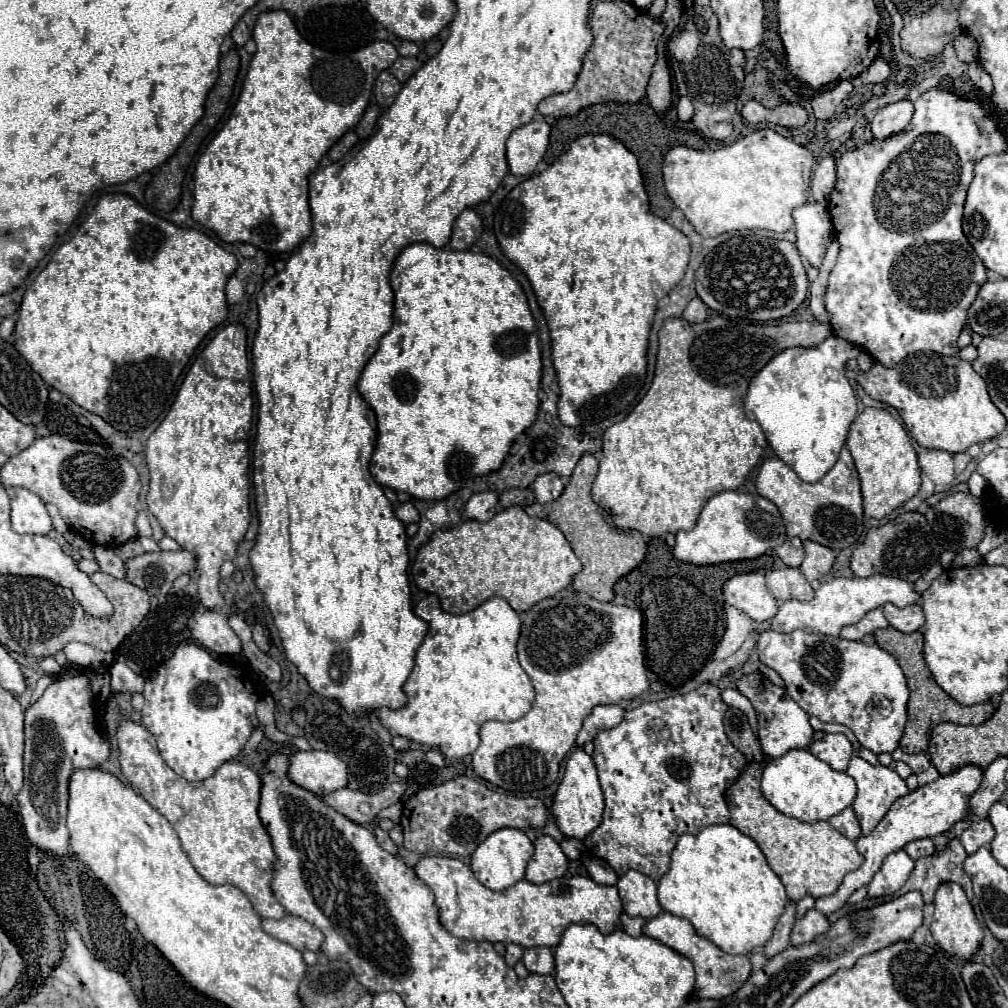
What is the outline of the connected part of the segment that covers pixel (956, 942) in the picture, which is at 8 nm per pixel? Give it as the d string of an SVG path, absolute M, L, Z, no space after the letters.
M942 882L938 886L938 890L934 894L934 920L932 920L930 932L942 950L946 950L948 954L960 956L964 960L970 960L976 954L976 950L980 948L984 932L982 932L982 928L974 916L974 910L966 898L966 892L962 890L960 884Z

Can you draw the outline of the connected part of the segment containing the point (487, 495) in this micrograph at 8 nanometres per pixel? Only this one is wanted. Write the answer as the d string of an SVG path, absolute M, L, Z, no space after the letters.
M478 492L466 502L462 520L488 522L496 514L496 504L498 504L498 494L496 492Z

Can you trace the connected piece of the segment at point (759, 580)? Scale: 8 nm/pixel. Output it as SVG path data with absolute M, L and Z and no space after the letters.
M759 569L758 572L742 573L730 578L722 590L724 600L756 622L766 622L774 618L778 610L778 600L768 592L765 576L764 569Z

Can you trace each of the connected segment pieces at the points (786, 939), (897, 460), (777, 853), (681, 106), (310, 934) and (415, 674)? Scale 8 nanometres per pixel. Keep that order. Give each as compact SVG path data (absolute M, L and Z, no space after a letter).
M790 902L784 910L784 914L780 916L778 924L776 924L776 930L772 934L772 938L766 942L766 946L762 948L766 958L772 958L774 954L780 954L782 950L786 950L786 946L790 946L790 930L796 922L796 904Z
M864 408L864 412L858 414L850 426L846 448L850 450L860 474L866 516L884 518L918 492L920 466L916 460L916 450L902 424L888 410Z
M750 762L742 768L736 782L726 790L726 802L732 814L730 824L758 842L770 868L782 878L790 900L798 902L804 896L822 898L834 894L842 884L842 878L862 866L862 856L858 854L854 842L834 830L828 822L800 822L778 812L762 796L760 778L762 764Z
M680 98L678 104L676 104L676 110L678 110L678 118L684 120L684 122L690 120L692 114L694 114L694 106L692 106L692 102L688 98Z
M286 914L280 920L262 920L262 928L276 940L286 942L300 952L304 952L304 950L318 952L320 944L324 940L324 934L318 928L314 928L304 918L290 916L290 914Z
M428 594L420 600L414 612L430 624L424 642L416 652L414 670L404 686L408 704L400 710L380 708L378 718L392 736L404 736L424 746L438 746L446 758L464 758L478 748L478 730L488 720L518 720L534 702L534 686L522 670L516 654L516 642L520 636L520 616L510 608L504 598L490 598L472 612L448 614L442 610L438 596Z

